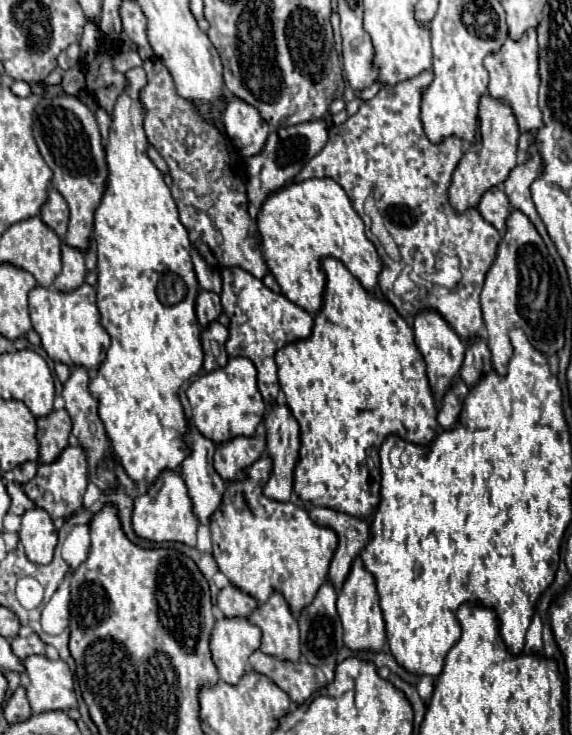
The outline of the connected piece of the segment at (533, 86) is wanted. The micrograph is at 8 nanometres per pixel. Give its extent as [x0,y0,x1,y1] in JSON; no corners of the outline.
[483,28,541,148]

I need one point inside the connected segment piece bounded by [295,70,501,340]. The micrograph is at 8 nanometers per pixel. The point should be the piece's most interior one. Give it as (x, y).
(381, 151)

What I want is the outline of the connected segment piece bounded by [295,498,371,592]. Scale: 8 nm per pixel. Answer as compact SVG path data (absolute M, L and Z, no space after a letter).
M295 498L295 506L305 510L313 522L327 526L337 534L339 546L329 566L329 578L333 578L333 586L337 586L337 592L341 592L341 582L345 580L345 574L349 574L353 558L357 558L357 554L367 546L371 538L369 524L363 518L333 510L329 506L307 506L301 498Z

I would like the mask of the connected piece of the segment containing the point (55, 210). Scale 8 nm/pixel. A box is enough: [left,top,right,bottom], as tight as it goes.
[41,186,69,238]

